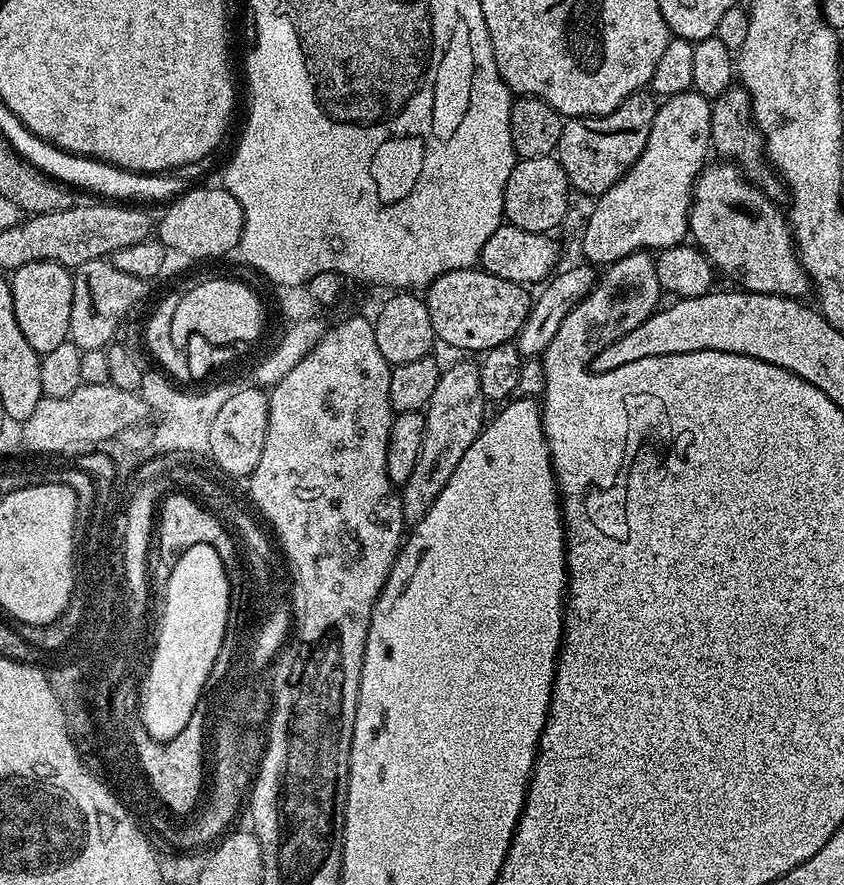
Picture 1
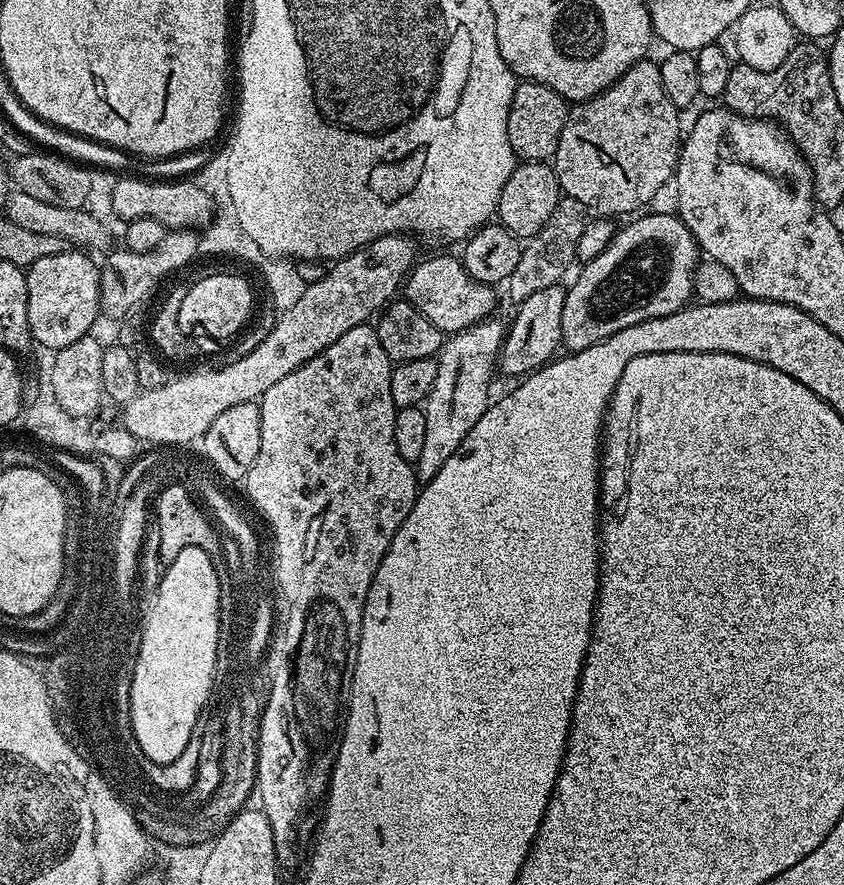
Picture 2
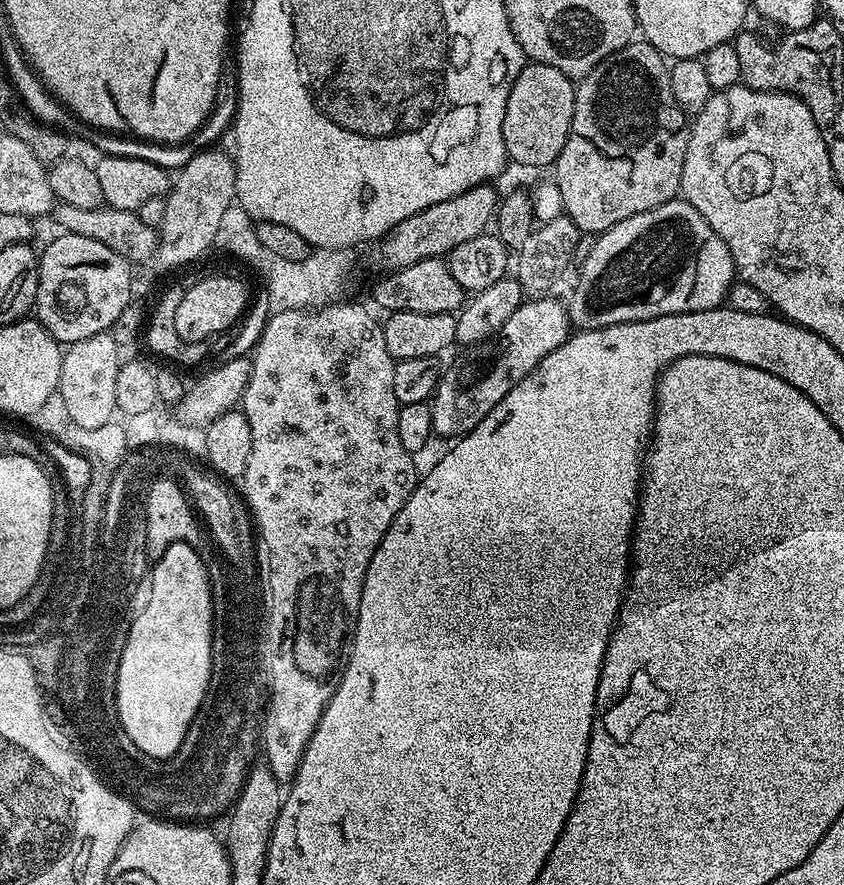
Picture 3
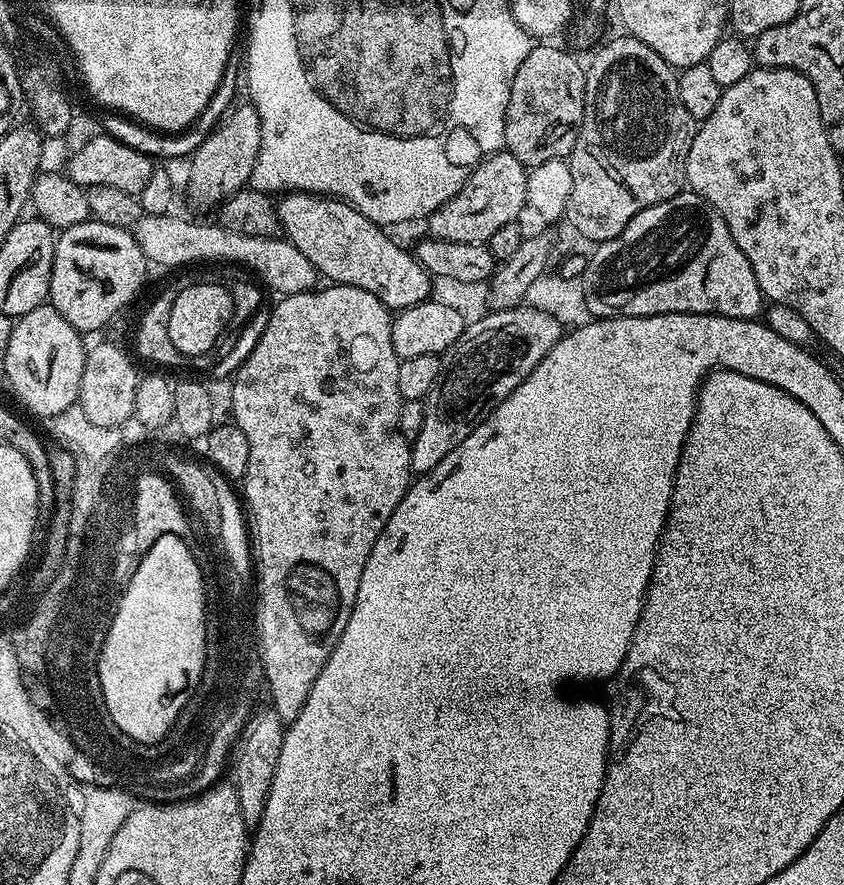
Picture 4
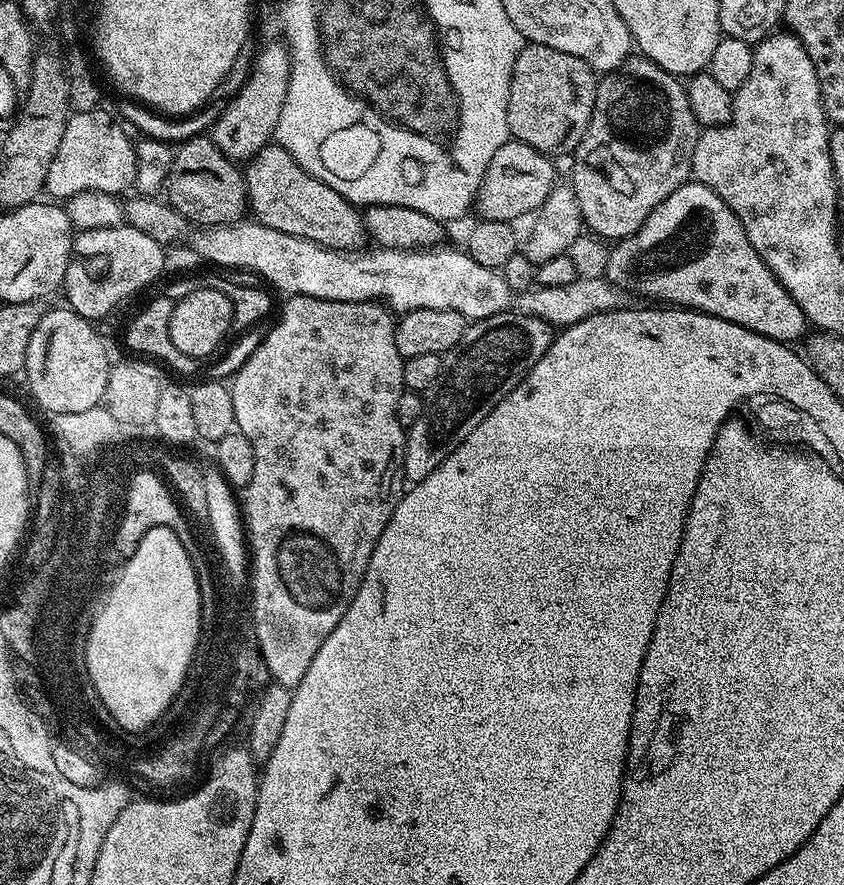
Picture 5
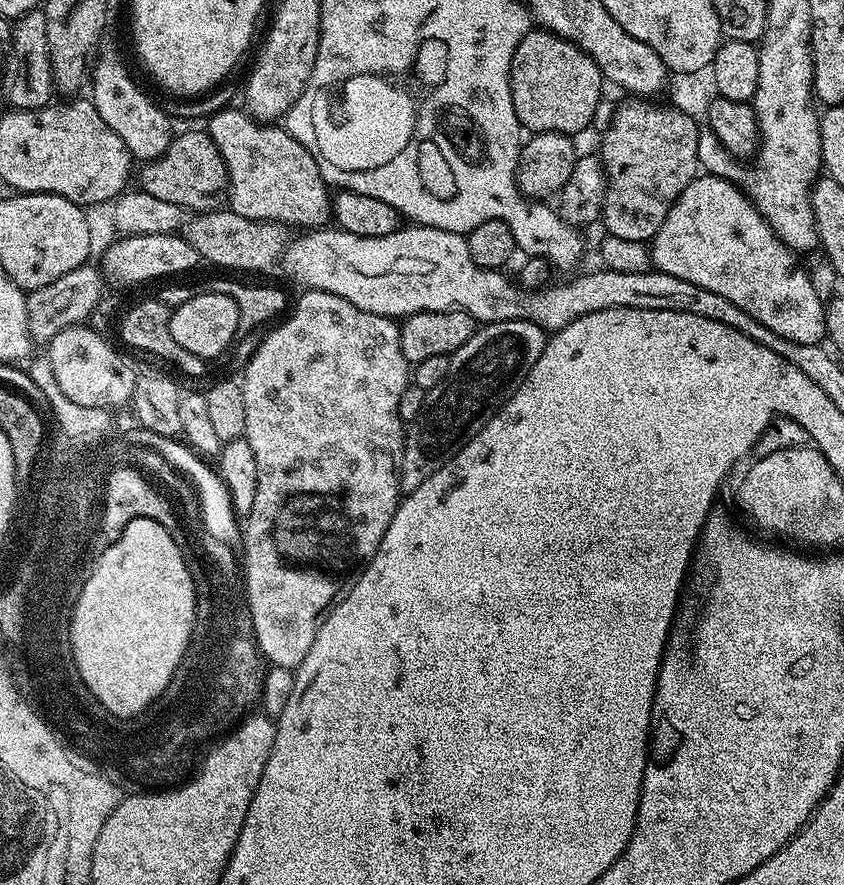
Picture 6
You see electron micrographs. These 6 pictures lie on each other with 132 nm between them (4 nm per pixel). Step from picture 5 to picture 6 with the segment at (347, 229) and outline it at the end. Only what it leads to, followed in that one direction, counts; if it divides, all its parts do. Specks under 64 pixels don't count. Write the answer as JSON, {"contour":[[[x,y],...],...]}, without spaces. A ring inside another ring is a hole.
{"contour":[[[229,106],[213,112],[206,120],[208,136],[218,146],[218,154],[228,171],[227,207],[234,214],[251,220],[269,220],[275,224],[298,227],[298,230],[315,230],[323,228],[332,220],[332,196],[329,185],[324,183],[318,170],[318,162],[290,133],[287,127],[277,126],[272,122],[257,122],[247,111]]]}

